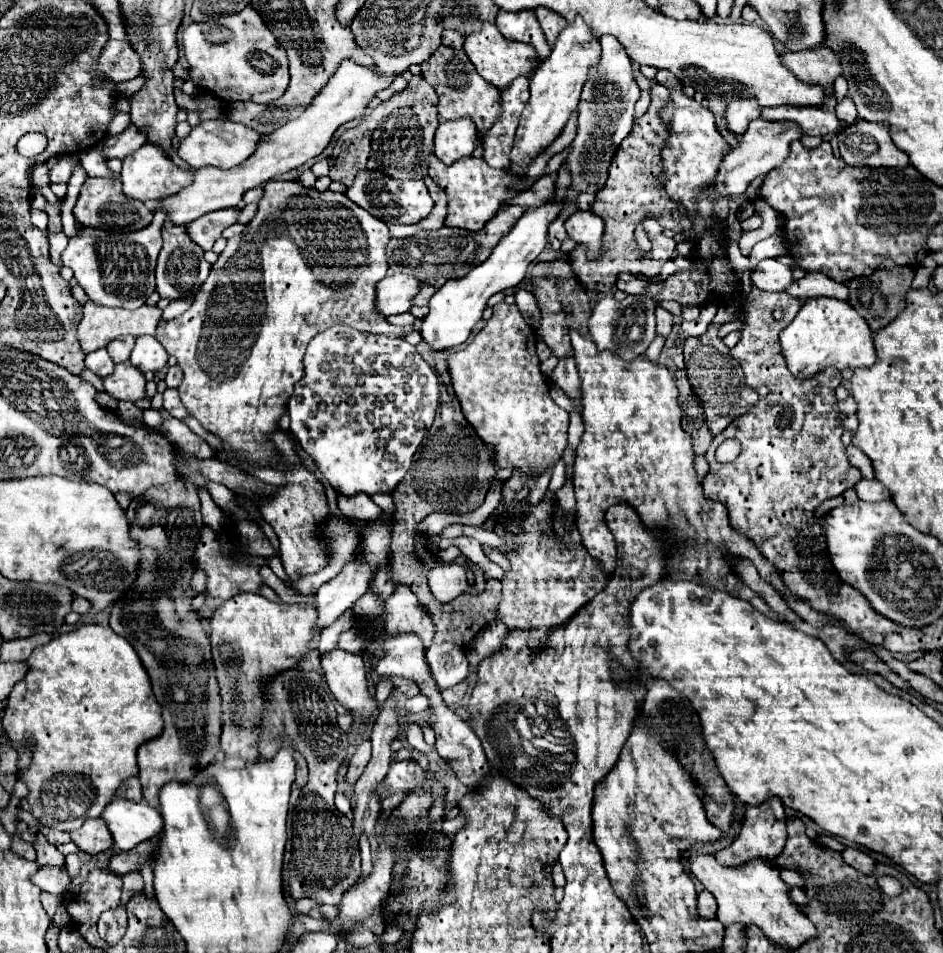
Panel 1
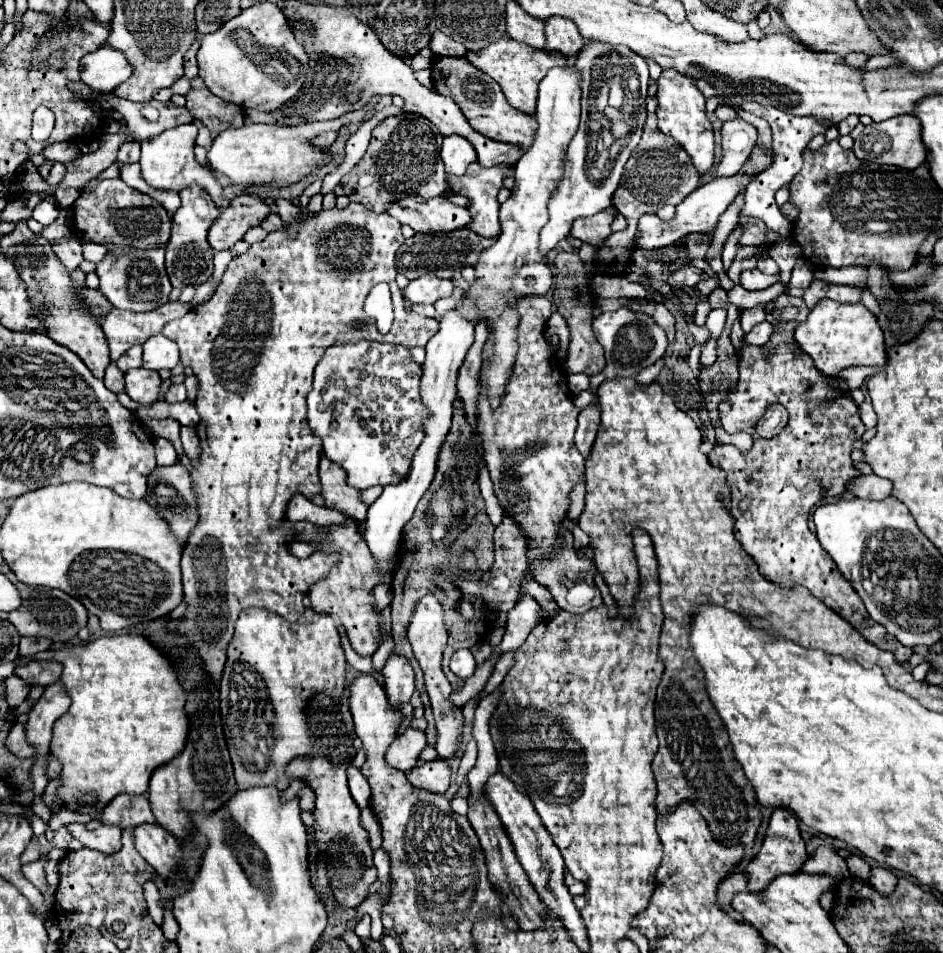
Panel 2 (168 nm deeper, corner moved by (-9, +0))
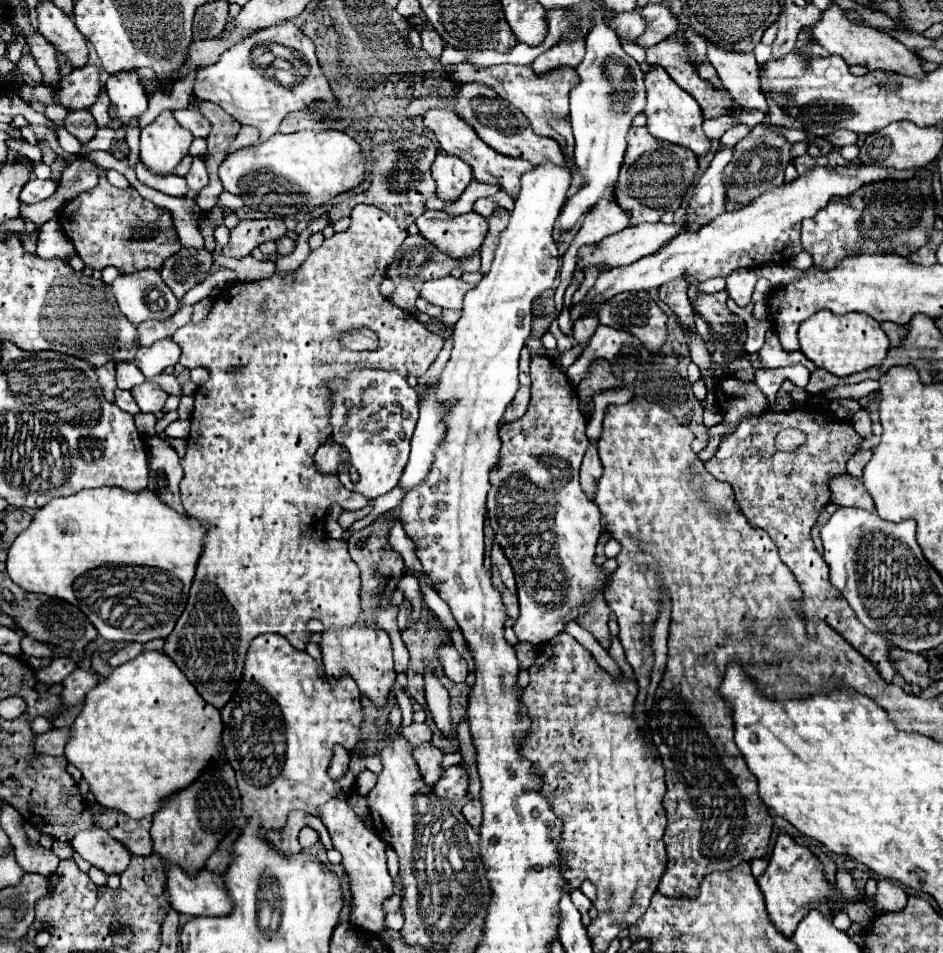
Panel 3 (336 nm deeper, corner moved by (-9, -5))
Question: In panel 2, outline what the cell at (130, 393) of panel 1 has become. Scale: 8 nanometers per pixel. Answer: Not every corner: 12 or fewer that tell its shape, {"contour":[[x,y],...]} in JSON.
{"contour":[[155,370],[125,372],[125,392],[139,404],[157,400]]}

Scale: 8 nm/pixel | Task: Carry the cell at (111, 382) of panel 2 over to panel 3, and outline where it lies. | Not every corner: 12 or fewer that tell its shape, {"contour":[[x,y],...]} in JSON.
{"contour":[[117,389],[119,409],[137,415],[141,411],[129,391]]}

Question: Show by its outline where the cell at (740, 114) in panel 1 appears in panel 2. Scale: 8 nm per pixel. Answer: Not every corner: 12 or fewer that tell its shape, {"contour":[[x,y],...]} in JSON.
{"contour":[[741,116],[723,122],[723,160],[715,176],[735,174],[751,154],[757,128]]}

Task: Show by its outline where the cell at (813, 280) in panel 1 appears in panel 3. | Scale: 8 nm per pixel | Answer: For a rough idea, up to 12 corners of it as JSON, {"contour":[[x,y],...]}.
{"contour":[[881,323],[891,339],[891,347],[899,347],[909,333],[907,325]]}

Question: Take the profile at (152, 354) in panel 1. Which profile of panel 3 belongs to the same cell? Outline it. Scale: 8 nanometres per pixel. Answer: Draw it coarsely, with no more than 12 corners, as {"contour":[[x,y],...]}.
{"contour":[[161,339],[139,347],[135,365],[153,379],[179,361],[179,345]]}

